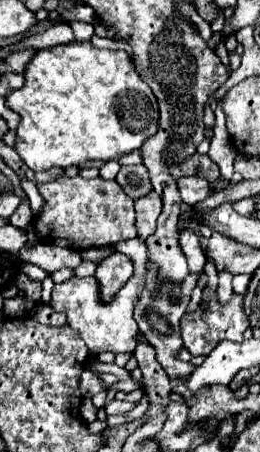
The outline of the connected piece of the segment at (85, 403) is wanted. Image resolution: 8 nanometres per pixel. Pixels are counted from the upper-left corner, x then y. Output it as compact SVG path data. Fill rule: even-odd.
M90 398L82 399L78 411L84 421L88 421L90 423L97 420L98 409L93 405Z

